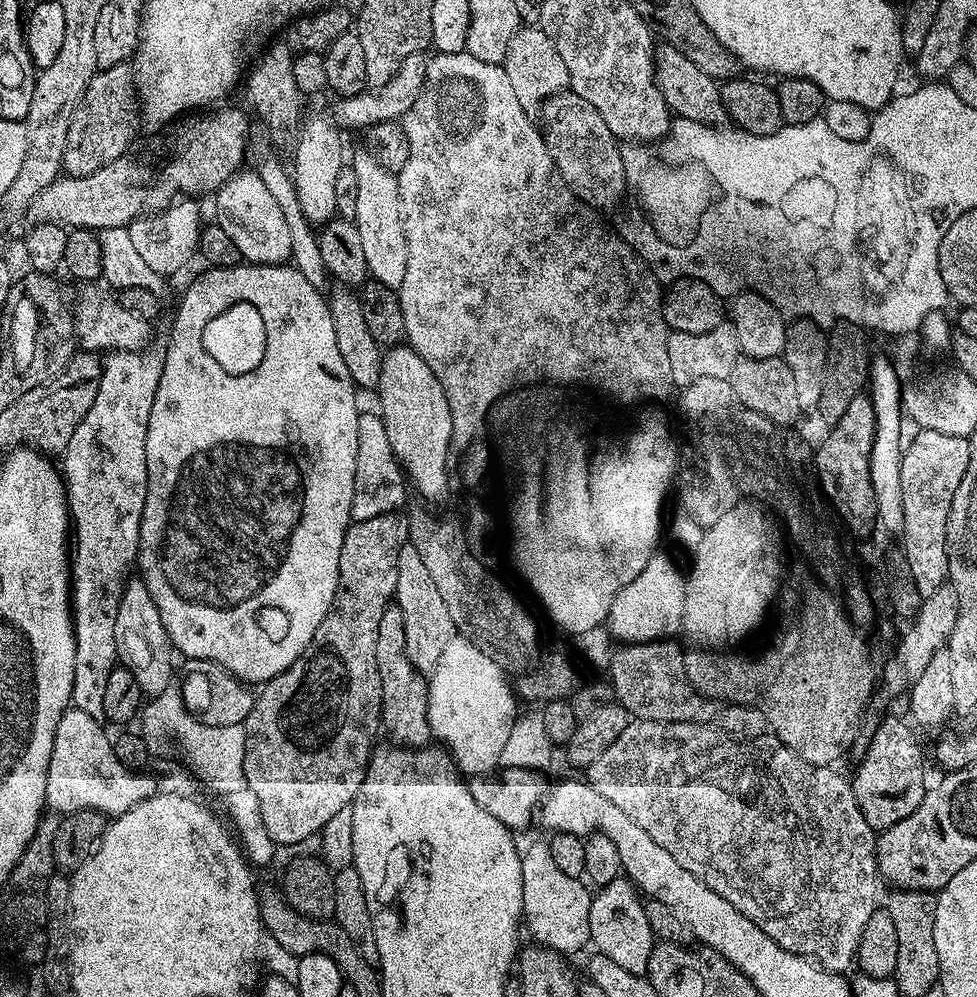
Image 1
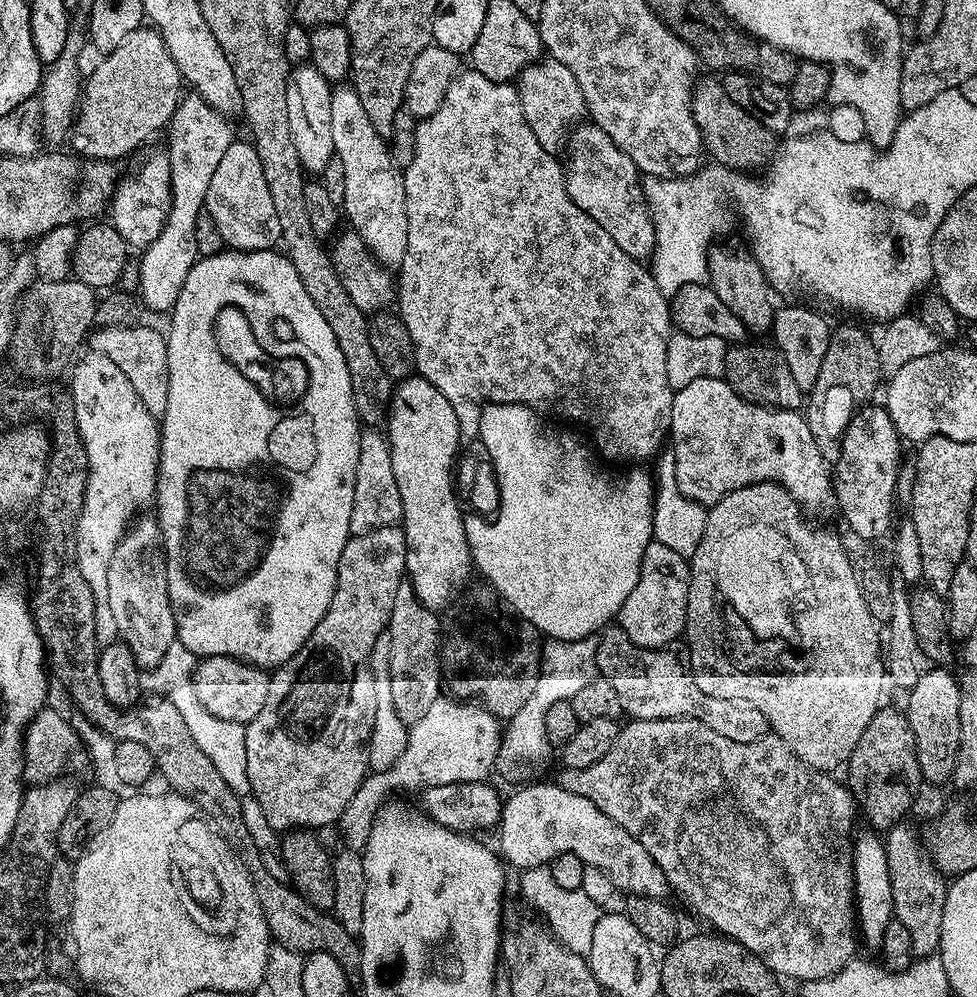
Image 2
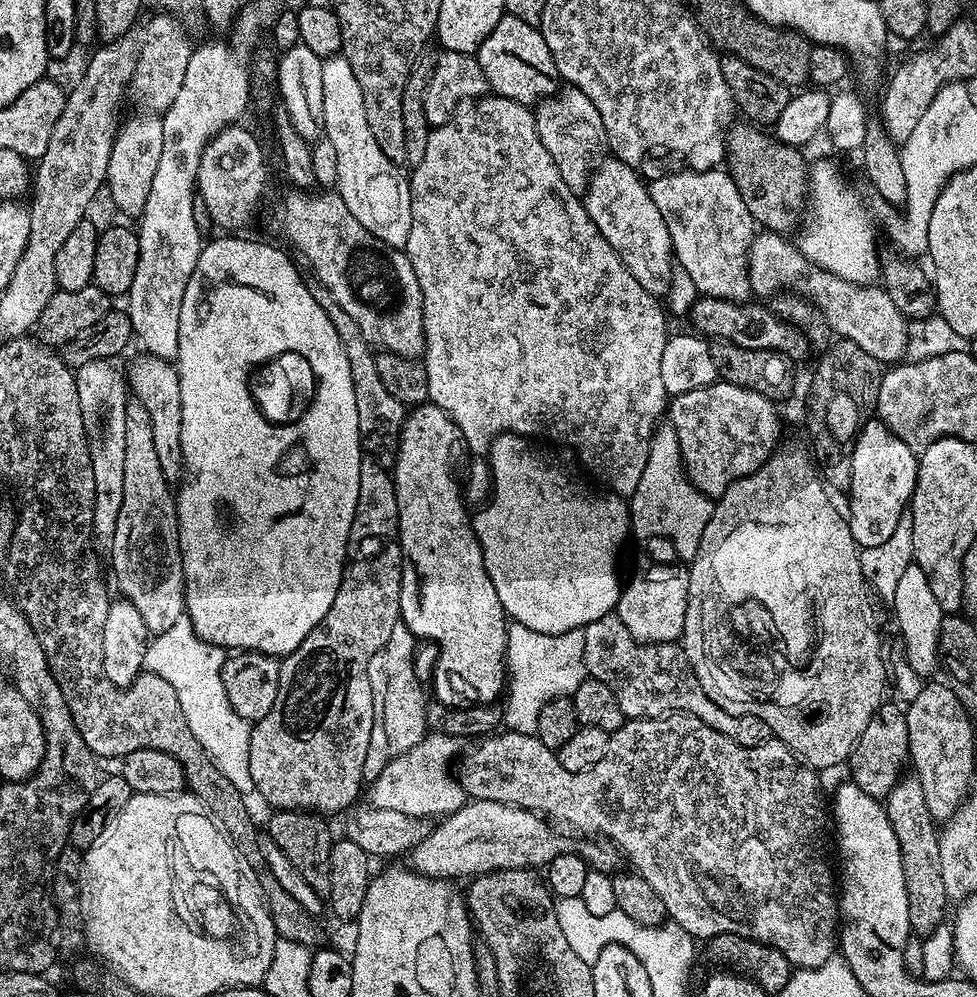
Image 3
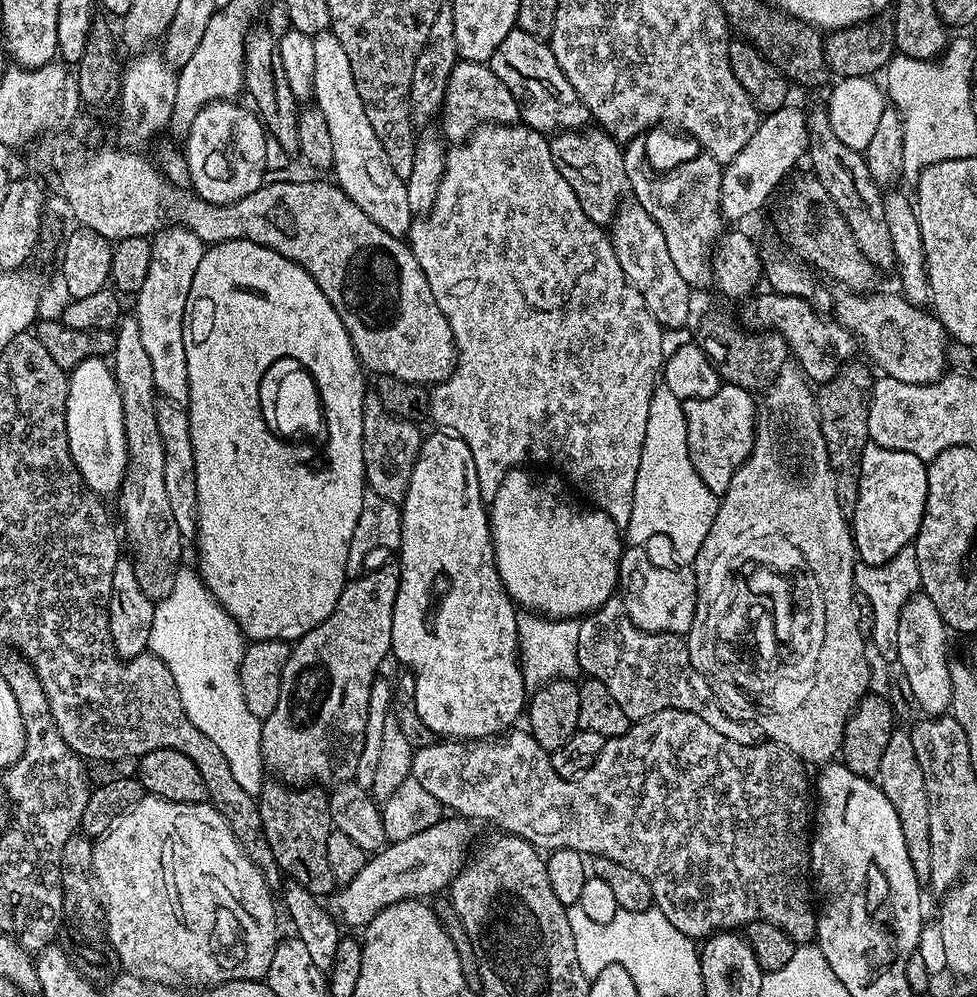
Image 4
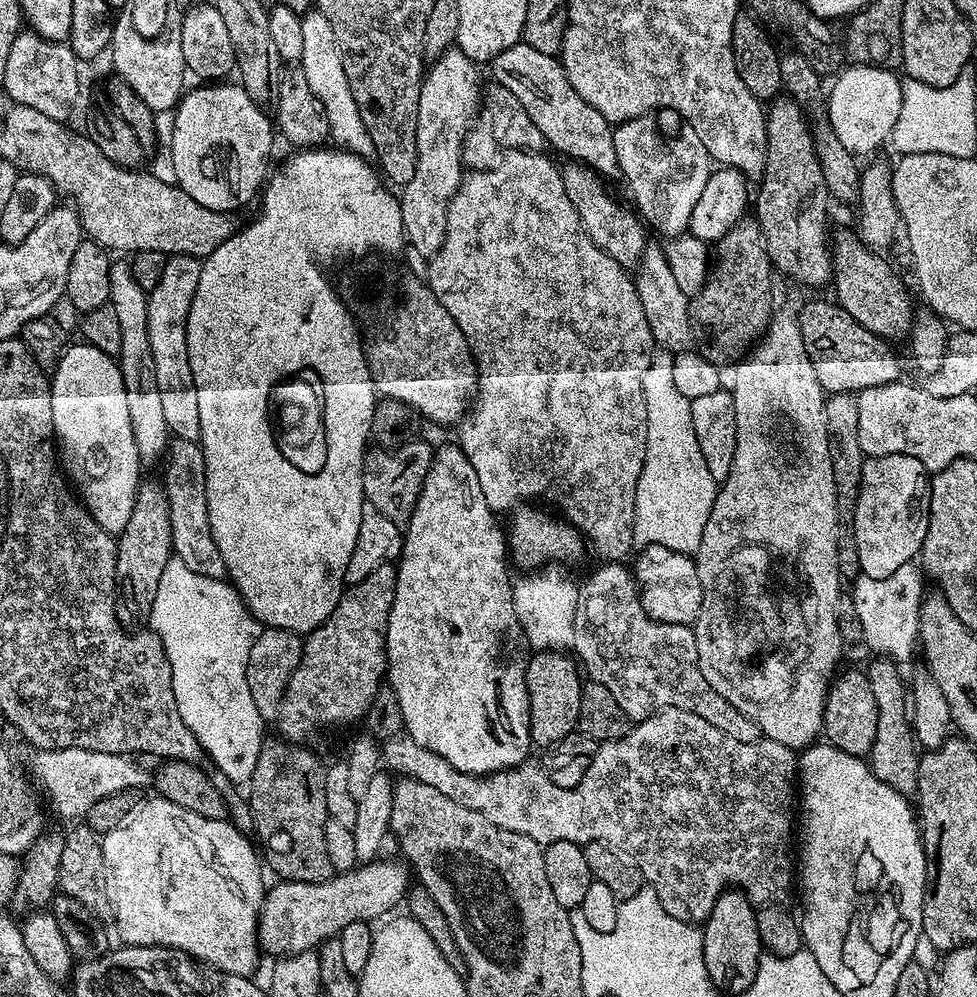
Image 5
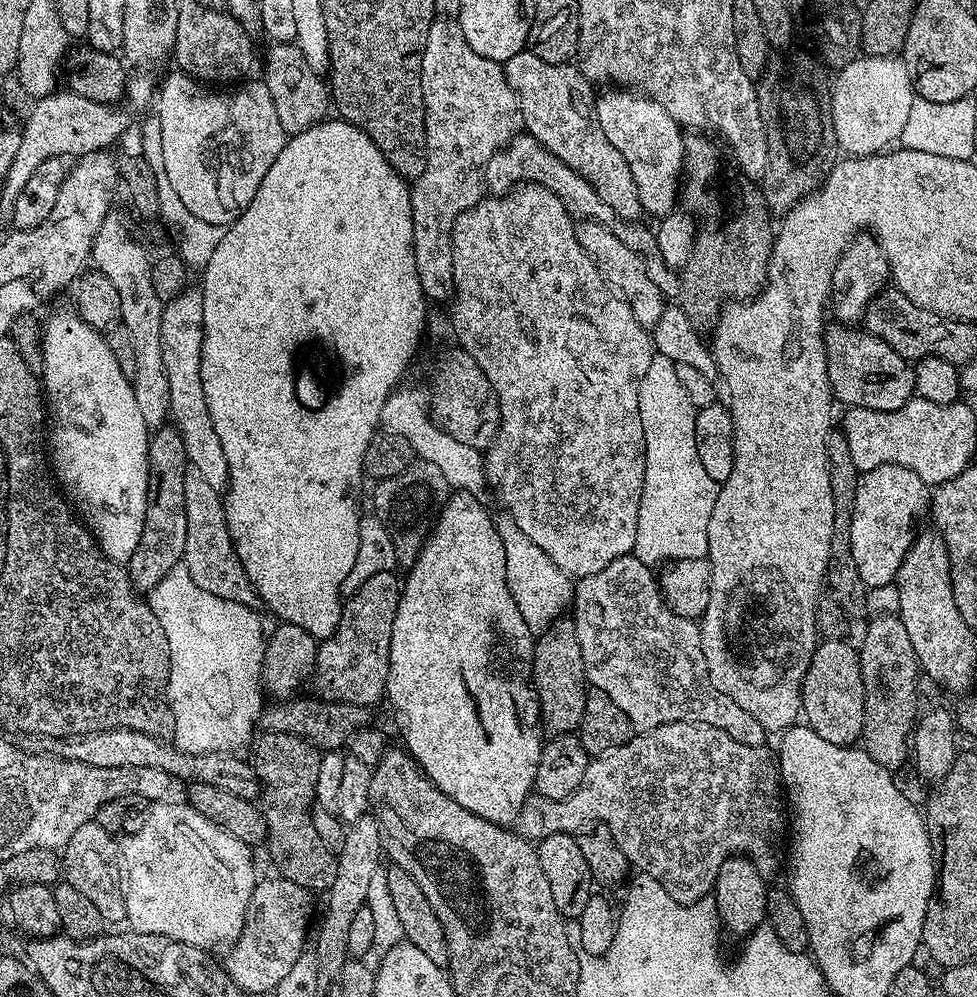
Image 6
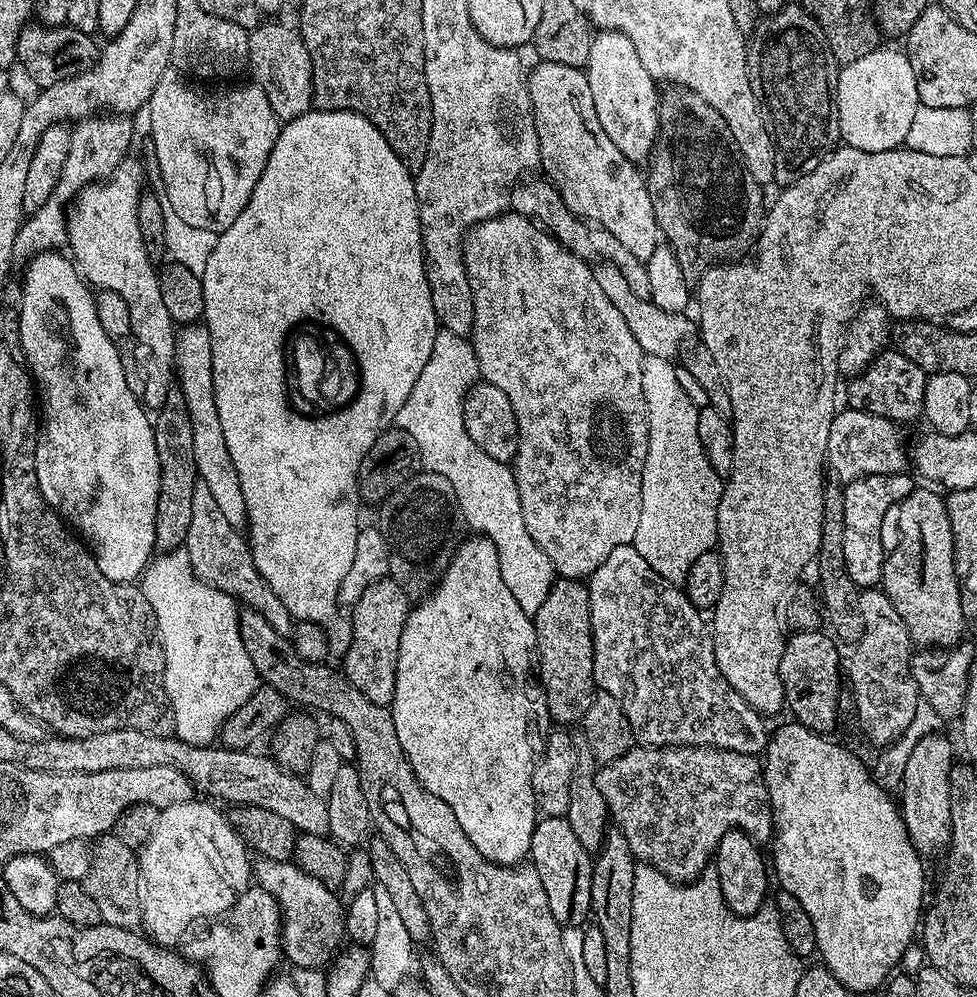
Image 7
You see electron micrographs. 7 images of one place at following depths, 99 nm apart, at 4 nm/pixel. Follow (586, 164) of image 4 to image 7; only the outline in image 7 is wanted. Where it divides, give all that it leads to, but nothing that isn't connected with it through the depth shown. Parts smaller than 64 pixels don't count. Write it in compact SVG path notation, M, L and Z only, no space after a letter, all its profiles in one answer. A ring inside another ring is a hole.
M600 262L592 268L592 273L598 286L602 286L602 294L606 294L606 298L610 298L610 302L614 302L614 306L618 306L618 314L622 314L626 326L630 326L630 334L634 334L634 338L638 341L638 346L644 351L645 356L657 356L675 361L676 355L680 351L681 355L685 351L686 345L697 339L698 324L695 319L687 320L689 318L687 315L666 312L658 306L654 306L652 299L638 298L638 294L634 294L634 290L630 290L630 282L626 282L626 278L622 274L622 270L618 270L618 266Z

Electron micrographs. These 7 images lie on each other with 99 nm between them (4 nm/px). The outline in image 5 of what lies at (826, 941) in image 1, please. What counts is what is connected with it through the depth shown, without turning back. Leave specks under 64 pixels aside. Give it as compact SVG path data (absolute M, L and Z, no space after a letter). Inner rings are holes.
M662 708L659 712L653 712L652 715L639 721L620 740L603 741L597 747L594 762L590 762L590 770L586 770L582 782L578 782L578 786L573 788L554 786L554 782L550 782L550 778L544 773L543 767L539 763L532 764L533 762L515 764L513 768L503 768L501 772L490 772L487 776L475 776L450 766L450 762L446 762L446 758L426 750L426 746L418 746L418 742L409 740L404 734L397 734L383 741L382 760L389 769L400 767L404 771L401 773L407 779L417 780L426 786L434 786L434 790L446 794L446 798L451 798L453 802L466 806L466 810L478 810L478 814L486 814L486 818L490 818L490 822L494 822L494 826L502 826L502 830L514 830L518 834L526 834L542 846L565 840L581 846L599 842L615 848L621 856L636 864L638 870L642 870L645 881L658 894L658 902L662 902L666 914L687 924L703 925L704 921L708 919L714 902L722 893L731 888L743 892L756 906L772 906L777 902L784 902L784 899L794 892L792 828L794 832L794 801L798 796L797 753L793 749L782 746L782 742L774 742L767 738L761 738L754 742L738 742L738 738L730 738L730 734L718 730L718 726L710 726L710 722L706 722L706 718L702 718L690 710Z

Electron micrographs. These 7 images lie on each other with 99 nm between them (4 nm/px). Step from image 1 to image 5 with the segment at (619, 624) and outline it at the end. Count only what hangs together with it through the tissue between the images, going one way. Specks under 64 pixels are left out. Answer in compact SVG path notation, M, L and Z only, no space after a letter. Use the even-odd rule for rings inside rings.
M657 544L639 549L638 555L640 557L636 560L634 575L646 614L650 614L650 618L658 622L695 625L698 614L702 610L704 597L702 582L698 582L695 559L691 555L675 552Z

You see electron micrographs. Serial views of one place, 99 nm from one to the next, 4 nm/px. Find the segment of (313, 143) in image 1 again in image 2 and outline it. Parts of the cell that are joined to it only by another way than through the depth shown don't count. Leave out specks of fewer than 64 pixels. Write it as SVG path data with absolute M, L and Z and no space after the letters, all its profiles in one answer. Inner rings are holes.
M311 63L291 69L286 90L286 114L290 114L290 134L294 137L294 150L302 162L305 173L323 174L336 155L334 134L330 134L330 98L333 85Z

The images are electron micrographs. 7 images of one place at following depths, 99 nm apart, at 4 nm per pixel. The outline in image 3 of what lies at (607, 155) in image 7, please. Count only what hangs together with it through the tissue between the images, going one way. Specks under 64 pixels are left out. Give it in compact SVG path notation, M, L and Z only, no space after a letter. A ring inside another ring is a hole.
M505 14L474 55L482 66L482 74L486 74L489 89L495 95L535 106L549 96L555 96L558 91L560 71L556 69L550 46L546 46L546 38L542 38L539 27L522 22L522 18Z

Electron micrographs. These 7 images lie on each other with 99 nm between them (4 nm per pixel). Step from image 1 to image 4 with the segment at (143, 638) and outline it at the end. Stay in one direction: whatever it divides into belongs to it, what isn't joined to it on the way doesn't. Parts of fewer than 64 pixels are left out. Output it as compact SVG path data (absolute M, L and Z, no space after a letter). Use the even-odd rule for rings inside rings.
M121 315L120 323L116 325L114 331L116 345L110 357L110 367L116 375L118 394L122 394L122 422L126 426L126 446L128 447L128 465L124 483L120 485L118 499L120 499L120 508L124 511L124 528L128 531L126 548L127 551L128 548L132 551L130 559L134 566L134 574L138 578L138 586L142 586L144 593L155 602L166 594L170 594L174 586L174 578L182 567L180 555L183 554L186 544L180 539L178 522L174 522L174 513L170 511L170 501L166 498L166 482L162 467L166 457L162 455L162 438L158 434L158 410L156 409L158 393L154 386L154 366L150 366L150 357L142 347L142 334L138 331L135 315Z

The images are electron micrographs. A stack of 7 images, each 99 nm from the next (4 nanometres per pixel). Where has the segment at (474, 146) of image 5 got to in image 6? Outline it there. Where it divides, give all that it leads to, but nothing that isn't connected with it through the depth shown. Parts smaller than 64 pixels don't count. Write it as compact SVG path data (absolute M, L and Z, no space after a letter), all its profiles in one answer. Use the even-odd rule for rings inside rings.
M521 134L508 143L506 150L498 151L489 158L488 165L484 167L482 184L491 195L503 196L525 182L541 184L546 186L546 190L558 194L558 198L568 207L573 217L597 220L599 224L611 229L615 229L621 223L619 214L610 206L606 206L606 202L602 202L602 198L592 189L590 182L586 182L586 178L582 178L573 168L566 166L562 158L550 154L550 150L542 146L542 142L530 135Z

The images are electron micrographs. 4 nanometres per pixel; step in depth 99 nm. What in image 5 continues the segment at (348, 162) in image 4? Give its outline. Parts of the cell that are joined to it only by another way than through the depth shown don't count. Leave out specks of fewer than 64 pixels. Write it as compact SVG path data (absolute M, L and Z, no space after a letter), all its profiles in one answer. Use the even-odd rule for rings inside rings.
M309 10L300 17L302 22L302 58L298 66L302 74L306 74L306 83L314 90L318 102L322 102L322 110L326 110L328 119L328 135L331 143L337 148L353 152L365 158L373 155L370 134L362 122L362 114L358 114L358 104L354 102L354 94L350 94L350 82L346 82L346 66L342 66L342 54L338 50L338 38L334 38L334 29L326 14L318 10Z

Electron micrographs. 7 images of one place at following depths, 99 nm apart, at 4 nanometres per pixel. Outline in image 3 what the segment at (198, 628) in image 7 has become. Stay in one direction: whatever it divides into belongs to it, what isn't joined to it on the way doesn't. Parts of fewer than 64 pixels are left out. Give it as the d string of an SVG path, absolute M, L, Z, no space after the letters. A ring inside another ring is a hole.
M186 618L174 622L165 632L157 632L151 637L144 666L147 671L158 674L174 686L182 714L190 722L190 731L194 738L202 742L202 750L226 774L227 780L234 785L234 790L245 794L253 791L250 778L250 734L249 721L236 713L226 698L226 686L222 686L222 666L226 659L225 649L202 639L194 626Z

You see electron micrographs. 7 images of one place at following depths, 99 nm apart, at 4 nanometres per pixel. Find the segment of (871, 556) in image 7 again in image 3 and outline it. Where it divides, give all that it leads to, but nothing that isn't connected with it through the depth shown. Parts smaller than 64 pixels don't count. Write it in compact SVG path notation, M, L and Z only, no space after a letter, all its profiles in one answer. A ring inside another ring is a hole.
M869 418L860 426L852 451L852 477L846 496L846 519L857 548L879 546L890 539L898 520L910 508L918 478L918 456L879 418Z

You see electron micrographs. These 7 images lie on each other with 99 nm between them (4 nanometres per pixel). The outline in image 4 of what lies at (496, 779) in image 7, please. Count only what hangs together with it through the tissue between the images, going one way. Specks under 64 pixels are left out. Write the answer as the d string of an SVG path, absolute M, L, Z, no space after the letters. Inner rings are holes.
M432 430L420 441L420 453L414 462L414 470L410 474L410 486L406 490L400 509L402 518L402 538L398 555L400 564L400 589L398 598L394 602L394 626L392 627L391 655L396 656L400 664L405 664L412 671L416 685L410 689L410 695L416 705L418 718L427 726L437 738L451 738L461 742L475 742L499 737L509 731L516 719L521 719L526 708L526 685L524 675L520 669L518 659L518 645L516 642L516 614L517 605L508 597L508 591L502 586L502 578L498 574L498 566L494 558L494 528L490 523L490 512L486 501L478 490L478 470L474 466L474 458L470 454L470 446L460 436L447 430Z

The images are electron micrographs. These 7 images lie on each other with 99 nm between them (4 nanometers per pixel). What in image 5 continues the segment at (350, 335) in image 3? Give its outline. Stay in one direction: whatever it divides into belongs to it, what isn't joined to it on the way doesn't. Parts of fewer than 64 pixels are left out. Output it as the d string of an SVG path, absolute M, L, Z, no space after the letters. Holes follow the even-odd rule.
M413 438L397 448L369 447L364 454L362 466L362 486L364 499L373 504L378 511L386 514L390 522L406 526L414 514L414 506L420 497L422 486L426 482L426 474L432 465L433 445L426 441Z

